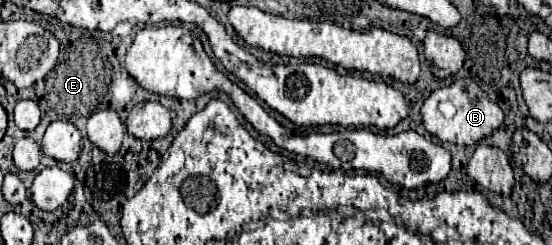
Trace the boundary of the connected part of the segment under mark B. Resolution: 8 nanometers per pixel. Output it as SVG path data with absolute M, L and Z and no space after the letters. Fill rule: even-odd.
M471 78L455 80L451 86L435 90L425 100L425 104L421 108L421 118L423 118L425 130L431 136L435 136L439 142L451 142L451 144L463 144L463 146L471 146L487 136L491 136L505 120L503 110L497 104L493 104L489 100L489 96ZM443 102L449 102L455 108L455 114L449 114L449 116L443 114L439 108Z

